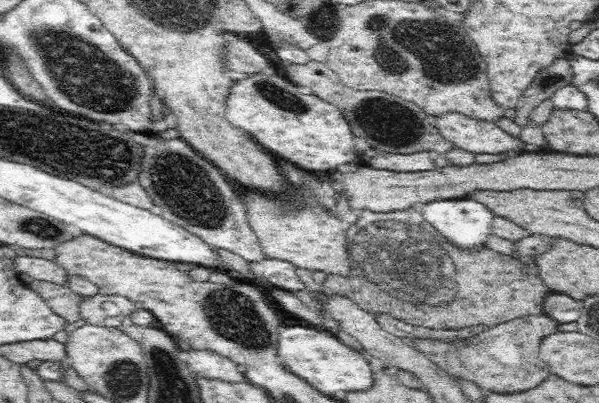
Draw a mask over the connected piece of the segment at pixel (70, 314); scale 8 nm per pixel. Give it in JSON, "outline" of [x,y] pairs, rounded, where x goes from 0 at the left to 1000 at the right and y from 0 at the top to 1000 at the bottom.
{"outline":[[[53,695],[45,712],[75,742],[90,782],[105,789],[107,811],[132,792],[130,757],[140,737],[120,722],[115,710],[102,710],[72,695]]]}

